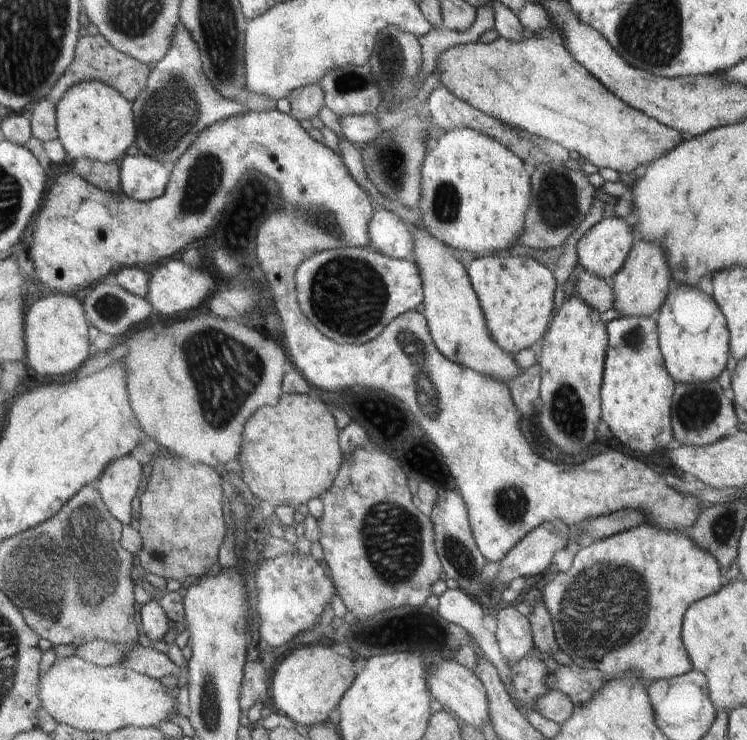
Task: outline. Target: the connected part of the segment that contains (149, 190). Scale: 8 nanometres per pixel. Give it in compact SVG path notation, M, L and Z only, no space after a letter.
M142 153L122 161L123 191L140 202L162 198L173 180L172 167Z

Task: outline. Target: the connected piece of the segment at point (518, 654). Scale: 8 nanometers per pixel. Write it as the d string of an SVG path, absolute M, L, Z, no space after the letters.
M514 605L499 608L495 618L495 636L504 660L507 663L518 662L522 657L530 655L534 644L528 618L518 612Z

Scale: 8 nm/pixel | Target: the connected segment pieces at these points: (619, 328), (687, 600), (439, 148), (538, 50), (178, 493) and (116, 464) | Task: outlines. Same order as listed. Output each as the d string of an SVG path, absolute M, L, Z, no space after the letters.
M621 316L610 321L606 330L608 346L601 386L601 419L619 442L631 450L644 455L655 454L658 450L669 450L676 444L671 425L671 404L675 382L664 366L656 322L647 316Z
M644 522L610 538L585 543L567 572L560 572L552 581L541 584L541 597L552 617L556 642L574 664L582 670L596 669L616 678L622 678L626 672L636 672L640 678L651 682L684 676L693 669L681 637L684 614L692 604L716 594L724 583L720 566L711 552L698 548L686 534Z
M455 129L444 133L435 144L425 161L423 167L423 198L419 205L421 211L421 219L423 220L427 230L440 241L443 241L446 245L459 250L466 250L470 253L480 255L480 252L489 251L492 254L496 254L496 250L504 250L508 246L512 246L516 242L516 238L522 238L524 232L524 220L526 218L527 209L530 206L530 188L531 178L528 178L526 170L524 170L524 164L522 160L509 150L506 146L503 146L498 140L488 137L487 135L477 132L475 129Z
M527 33L523 40L520 41L510 41L501 37L493 44L488 44L486 46L476 43L461 45L452 48L441 57L438 71L441 73L442 84L447 85L457 97L466 100L483 114L496 118L498 121L516 127L522 131L527 131L532 135L542 137L542 139L553 141L559 146L566 148L569 152L578 152L580 156L584 157L589 164L596 166L597 169L611 169L612 171L617 171L625 175L636 170L638 166L652 161L652 159L656 158L659 154L672 151L682 142L682 136L676 130L668 128L668 126L657 122L654 118L644 114L644 112L630 107L620 100L620 98L617 98L612 92L609 92L588 70L586 70L586 68L584 68L584 66L582 66L582 64L579 64L575 58L572 57L570 52L566 51L566 48L558 39L542 39L538 34Z
M174 454L155 462L148 481L137 526L143 539L141 564L147 572L180 583L192 576L206 577L219 566L218 555L228 532L220 474L207 464Z
M131 455L115 460L96 483L112 514L125 525L134 525L132 502L140 492L142 465L136 456Z

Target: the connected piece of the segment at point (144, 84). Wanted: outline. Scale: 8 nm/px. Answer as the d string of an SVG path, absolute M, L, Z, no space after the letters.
M102 34L97 36L86 35L80 41L80 46L76 50L76 62L72 64L68 74L60 80L60 84L57 84L56 88L52 90L49 99L56 104L60 104L76 84L82 84L87 80L99 80L120 89L120 92L128 97L128 100L135 103L144 94L144 90L148 88L148 80L152 78L152 72L154 71L155 69L150 70L149 64L116 48L106 36Z

